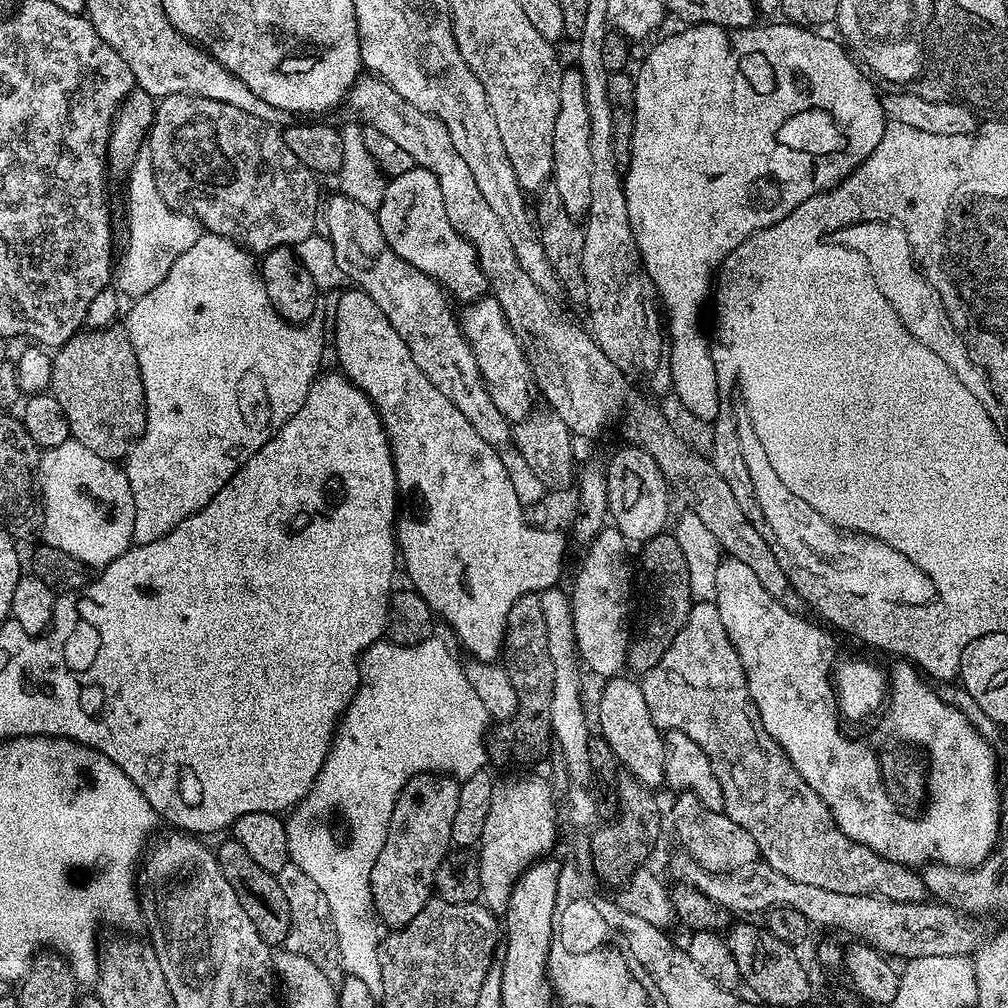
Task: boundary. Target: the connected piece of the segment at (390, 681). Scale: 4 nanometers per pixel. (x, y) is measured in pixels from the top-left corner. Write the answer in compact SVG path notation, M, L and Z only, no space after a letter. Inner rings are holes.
M381 638L376 643L370 645L360 656L360 685L356 691L355 698L350 702L350 706L345 710L344 715L340 717L340 722L336 726L336 735L332 737L332 749L328 751L326 758L322 762L322 770L316 775L316 781L312 789L304 795L304 799L295 808L291 809L290 815L286 820L290 841L291 863L300 867L302 874L307 874L318 885L318 890L322 890L322 894L326 894L326 906L330 906L332 925L338 938L338 950L340 951L340 960L344 963L345 973L360 979L369 988L370 994L374 994L377 997L379 997L382 990L382 966L380 965L382 925L379 919L374 918L370 874L374 870L374 862L378 862L378 854L382 850L382 842L386 842L386 834L390 826L390 814L394 814L394 802L398 802L406 782L423 772L443 772L446 776L462 781L470 778L470 774L478 774L485 771L487 765L484 763L488 760L489 745L486 743L486 737L490 732L490 717L486 706L482 706L478 694L474 691L474 686L470 686L470 678L466 678L464 669L465 665L456 661L455 654L439 638L422 642L416 645L415 648L394 644L387 638ZM335 812L352 827L352 844L340 844L339 838L336 837L336 832L332 829L331 822L328 821Z

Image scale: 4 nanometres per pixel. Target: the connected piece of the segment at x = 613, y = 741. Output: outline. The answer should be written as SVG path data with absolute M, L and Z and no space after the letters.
M621 674L605 681L604 696L598 704L598 718L602 728L600 734L610 743L612 755L621 767L648 788L656 790L664 784L665 776L663 733L650 717L650 708L639 683L626 677Z

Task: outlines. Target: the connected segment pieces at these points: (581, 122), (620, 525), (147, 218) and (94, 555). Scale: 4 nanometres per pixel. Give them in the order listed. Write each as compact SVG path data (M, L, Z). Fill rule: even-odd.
M579 70L561 71L558 90L558 118L554 118L554 154L551 185L558 190L566 214L574 218L588 215L590 206L590 112L586 110L586 90Z
M623 446L612 456L612 461L607 461L608 474L608 515L611 523L618 529L629 542L643 542L661 535L665 531L664 523L668 520L668 496L670 485L664 479L662 470L644 448Z
M141 150L126 173L128 190L124 194L124 210L128 214L128 241L124 253L119 253L118 265L114 270L114 288L121 297L129 301L150 294L154 286L162 283L162 278L170 274L170 266L198 242L202 234L200 221L187 210L172 208L158 194L158 184L154 178L152 159L147 150Z
M69 438L62 446L45 448L40 454L38 491L44 506L43 543L58 550L66 550L78 562L89 569L99 570L118 558L134 541L134 494L130 490L128 476L119 463L98 458L94 450L82 446L82 442Z

